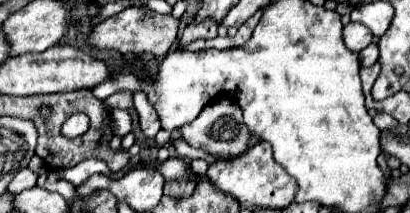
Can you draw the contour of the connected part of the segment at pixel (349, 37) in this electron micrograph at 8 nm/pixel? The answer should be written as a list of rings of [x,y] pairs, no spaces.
[[[349,22],[345,28],[343,28],[343,38],[345,38],[345,44],[349,50],[353,52],[359,52],[363,50],[365,46],[371,44],[371,30],[359,22]]]

